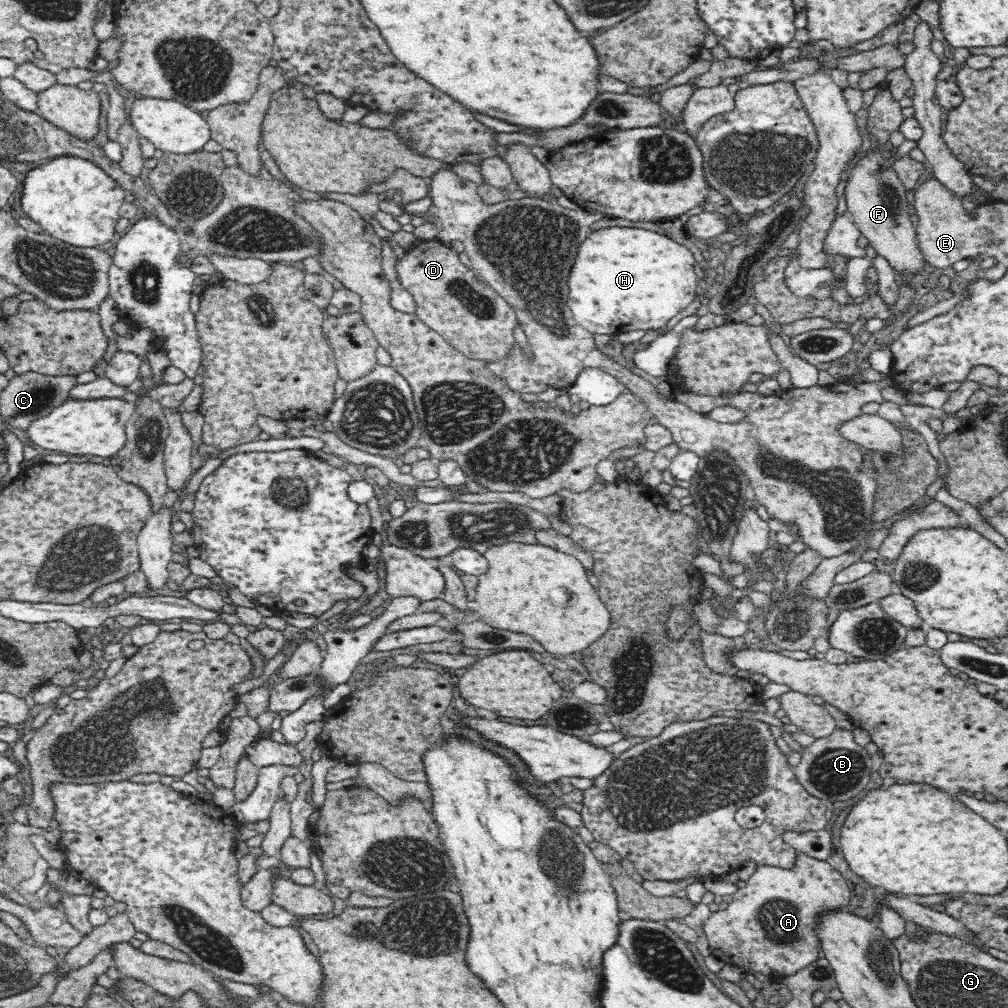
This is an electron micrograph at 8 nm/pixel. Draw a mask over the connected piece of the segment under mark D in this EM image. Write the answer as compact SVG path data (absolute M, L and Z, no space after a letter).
M433 239L420 241L412 249L406 250L405 254L404 258L396 262L396 274L399 286L416 299L416 310L413 314L418 315L431 330L440 334L449 346L458 349L468 358L496 362L512 352L512 348L515 347L514 329L519 326L515 310L492 287L478 281L474 270L462 264L459 254L454 249Z

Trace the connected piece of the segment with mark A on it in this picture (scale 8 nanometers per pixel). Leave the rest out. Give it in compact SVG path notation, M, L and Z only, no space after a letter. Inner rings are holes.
M798 852L794 868L778 866L755 866L746 885L732 895L732 901L724 910L713 912L702 925L714 957L725 964L757 970L771 978L790 976L819 960L818 918L824 912L846 908L850 902L850 888L839 871L830 867L828 861L818 860Z

